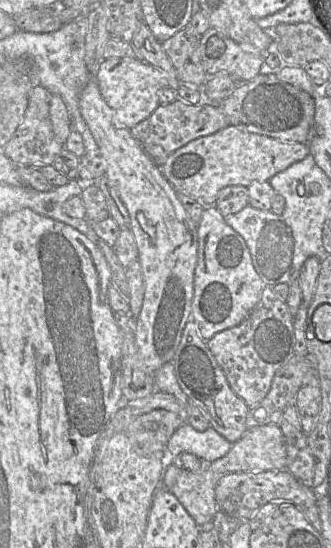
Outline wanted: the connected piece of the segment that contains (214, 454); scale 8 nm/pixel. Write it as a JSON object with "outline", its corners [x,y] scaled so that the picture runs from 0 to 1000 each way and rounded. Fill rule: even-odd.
{"outline":[[[559,772],[520,792],[498,823],[514,834],[574,827],[619,845],[637,845],[680,832],[701,812],[637,779],[613,788],[598,788]]]}

